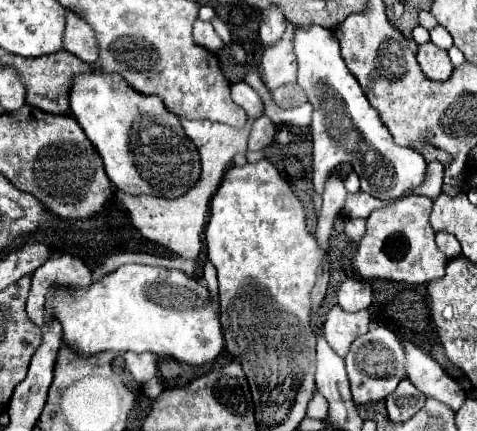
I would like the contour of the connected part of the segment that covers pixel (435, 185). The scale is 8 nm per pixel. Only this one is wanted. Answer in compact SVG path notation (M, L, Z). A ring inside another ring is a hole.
M430 162L424 190L416 188L416 190L412 190L412 194L422 194L422 196L428 196L434 200L442 190L442 176L444 176L444 164L442 162Z

